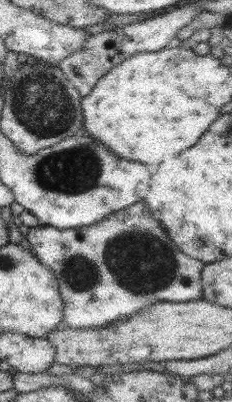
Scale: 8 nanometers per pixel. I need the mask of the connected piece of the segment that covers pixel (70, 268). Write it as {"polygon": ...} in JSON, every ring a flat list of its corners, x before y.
{"polygon":[[141,202,121,211,111,213,105,219,75,229,57,229,51,226,30,228,26,235,32,252,50,267,59,282,63,299,64,318,59,327,73,329,98,328,112,321,122,320,153,303,197,301,202,297,202,261,183,253,167,232,154,220]]}

